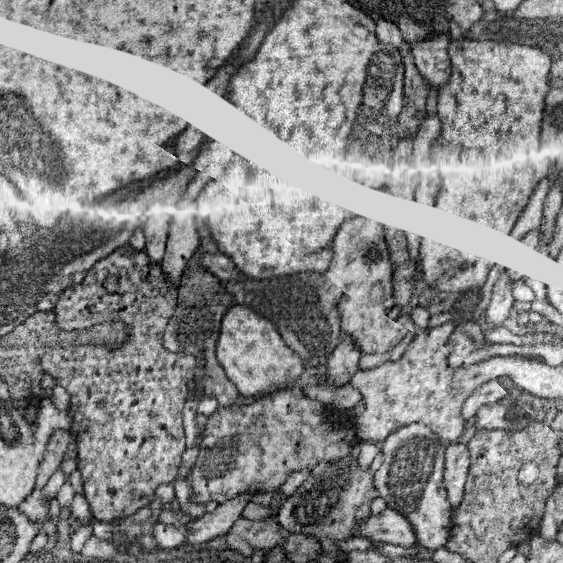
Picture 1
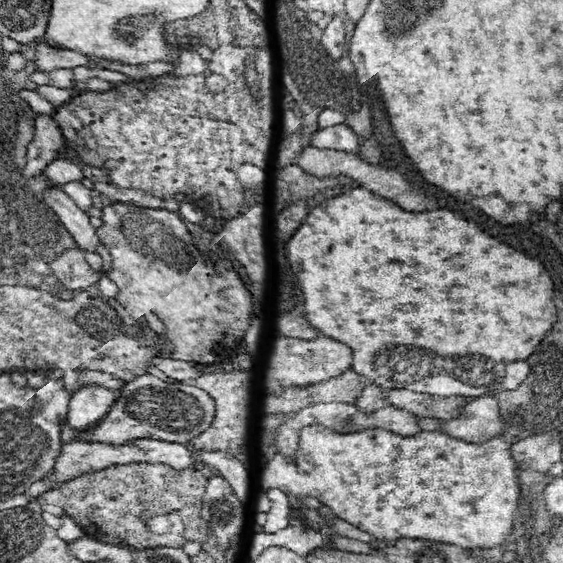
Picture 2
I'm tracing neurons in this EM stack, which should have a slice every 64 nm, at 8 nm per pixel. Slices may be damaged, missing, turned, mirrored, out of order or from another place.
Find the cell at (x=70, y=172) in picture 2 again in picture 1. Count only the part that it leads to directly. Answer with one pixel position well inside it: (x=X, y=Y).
(x=170, y=537)

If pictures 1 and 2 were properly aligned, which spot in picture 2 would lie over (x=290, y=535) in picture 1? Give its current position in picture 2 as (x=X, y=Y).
(x=69, y=301)

